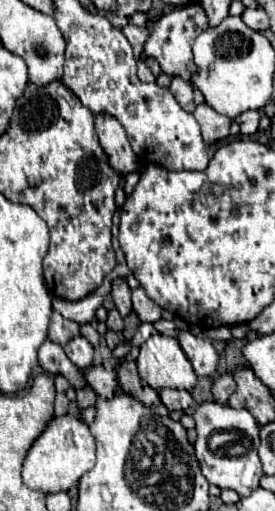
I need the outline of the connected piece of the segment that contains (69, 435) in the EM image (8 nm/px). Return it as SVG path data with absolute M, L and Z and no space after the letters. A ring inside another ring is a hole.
M71 415L55 417L41 437L29 449L23 463L23 481L27 487L43 493L69 491L87 471L95 465L95 441L89 433L89 427Z

